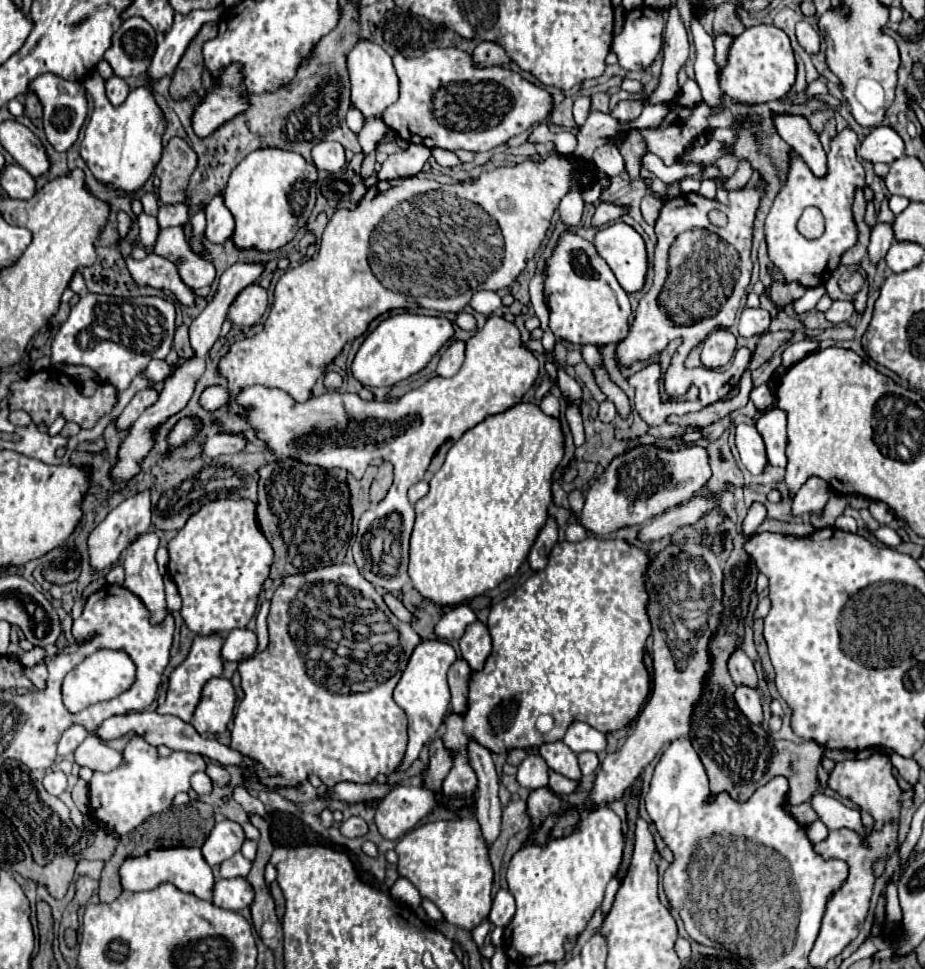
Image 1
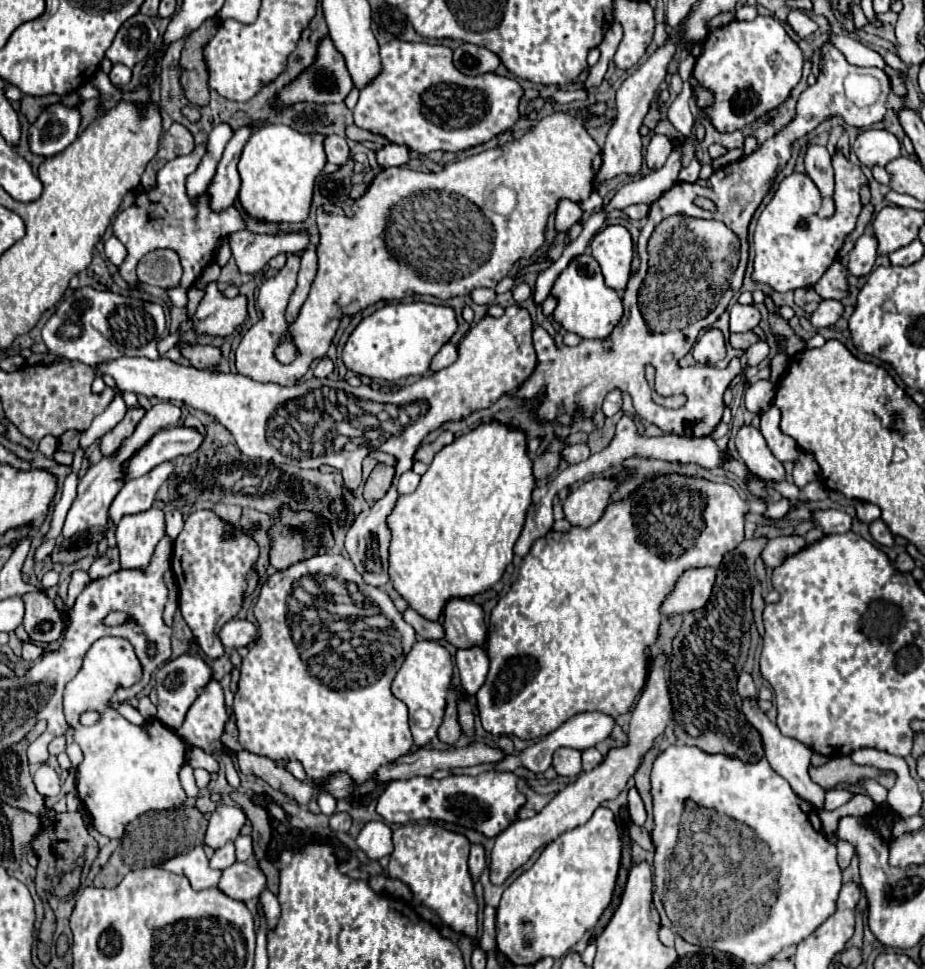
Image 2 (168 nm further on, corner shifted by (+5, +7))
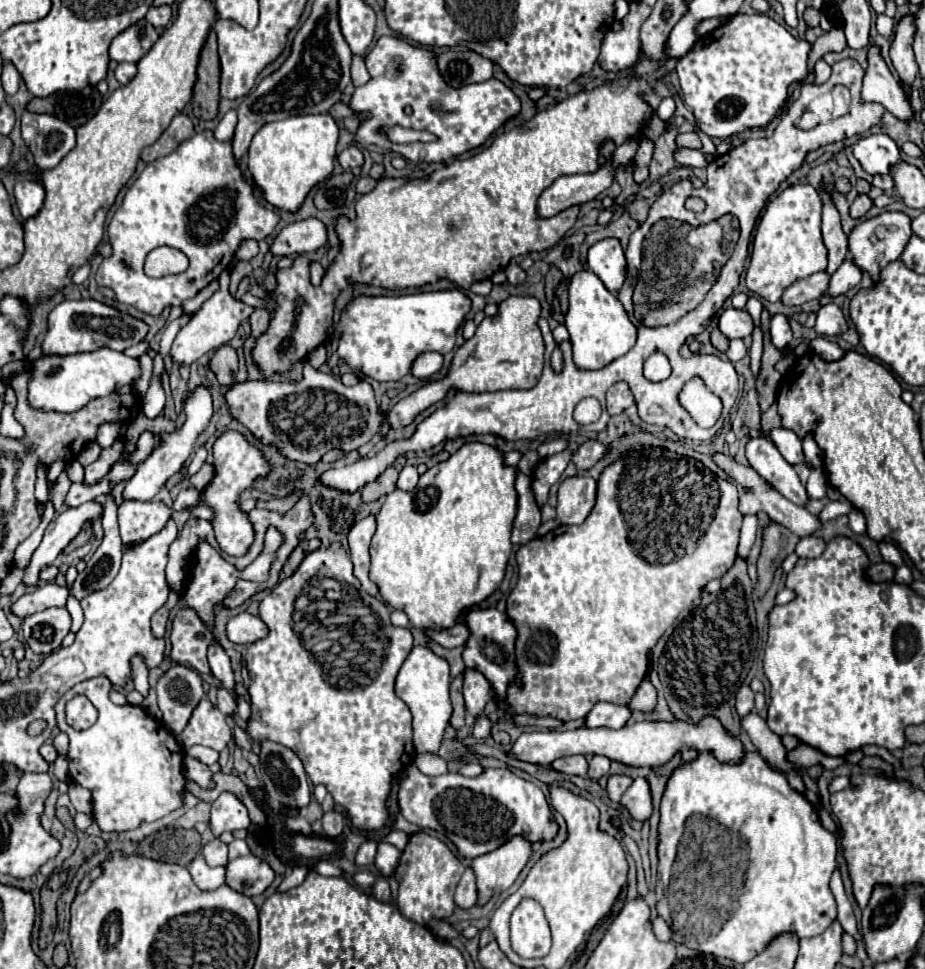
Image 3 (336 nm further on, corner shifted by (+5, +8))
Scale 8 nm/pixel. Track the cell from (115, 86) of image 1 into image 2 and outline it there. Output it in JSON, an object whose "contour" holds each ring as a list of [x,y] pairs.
{"contour":[[[115,64],[111,74],[109,74],[109,78],[111,78],[111,82],[115,86],[123,86],[123,84],[127,84],[131,80],[131,68],[127,68],[123,64]]]}

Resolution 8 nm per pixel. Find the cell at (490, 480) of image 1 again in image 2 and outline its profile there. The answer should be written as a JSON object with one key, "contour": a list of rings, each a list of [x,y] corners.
{"contour":[[[499,422],[481,424],[439,450],[429,470],[421,476],[417,490],[399,496],[387,516],[387,528],[391,532],[389,576],[395,590],[415,612],[437,622],[449,600],[471,598],[501,580],[507,564],[513,560],[513,544],[523,528],[523,510],[531,502],[531,486],[535,486],[531,466],[533,462],[527,456],[525,434],[521,430]]]}

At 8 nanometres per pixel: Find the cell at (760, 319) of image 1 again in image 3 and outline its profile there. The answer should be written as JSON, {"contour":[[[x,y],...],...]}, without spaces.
{"contour":[[[727,307],[725,313],[719,319],[719,329],[729,337],[729,339],[743,339],[753,333],[753,319],[745,309],[735,309]]]}

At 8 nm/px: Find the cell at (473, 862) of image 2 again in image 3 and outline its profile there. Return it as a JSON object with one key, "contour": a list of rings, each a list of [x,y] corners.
{"contour":[[[467,867],[457,885],[457,891],[455,891],[455,903],[457,903],[457,907],[469,909],[475,905],[477,897],[479,897],[479,893],[475,889],[475,873],[471,873],[471,867]]]}

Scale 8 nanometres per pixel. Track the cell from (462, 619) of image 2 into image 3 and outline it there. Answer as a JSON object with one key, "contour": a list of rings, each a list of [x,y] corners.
{"contour":[[[471,609],[465,615],[465,625],[471,631],[465,649],[463,649],[463,661],[465,667],[477,667],[483,671],[483,675],[489,679],[489,683],[495,687],[495,699],[497,705],[505,709],[503,697],[505,689],[511,681],[517,679],[517,669],[515,669],[515,657],[513,657],[513,647],[515,647],[515,627],[507,619],[505,613],[499,613],[497,609]]]}

